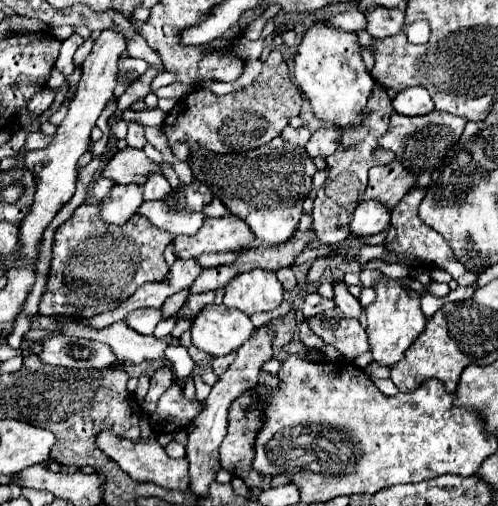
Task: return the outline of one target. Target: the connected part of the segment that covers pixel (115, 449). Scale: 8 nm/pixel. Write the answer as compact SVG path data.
M103 430L97 434L95 444L101 452L105 452L111 460L115 460L123 472L127 472L137 482L153 482L169 490L187 490L187 460L175 460L169 458L163 450L163 446L157 442L157 434L151 432L147 440L139 438L137 442L131 442L127 438L117 436L113 430Z

